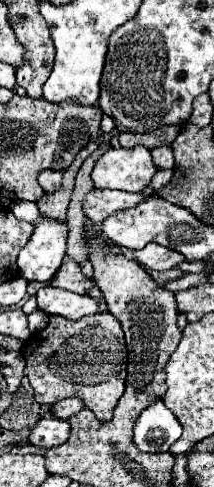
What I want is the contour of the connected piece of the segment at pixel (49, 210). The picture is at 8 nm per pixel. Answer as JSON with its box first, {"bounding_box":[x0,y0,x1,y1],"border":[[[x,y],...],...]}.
{"bounding_box":[38,143,98,219],"border":[[[88,143],[78,155],[76,159],[72,161],[72,165],[64,171],[64,179],[62,179],[62,187],[54,193],[54,195],[46,195],[44,193],[44,199],[38,199],[38,209],[42,211],[42,215],[46,217],[52,217],[52,219],[66,219],[66,207],[68,207],[68,201],[70,201],[70,195],[74,191],[74,177],[82,165],[82,161],[92,155],[94,151],[98,149],[96,143]]]}

